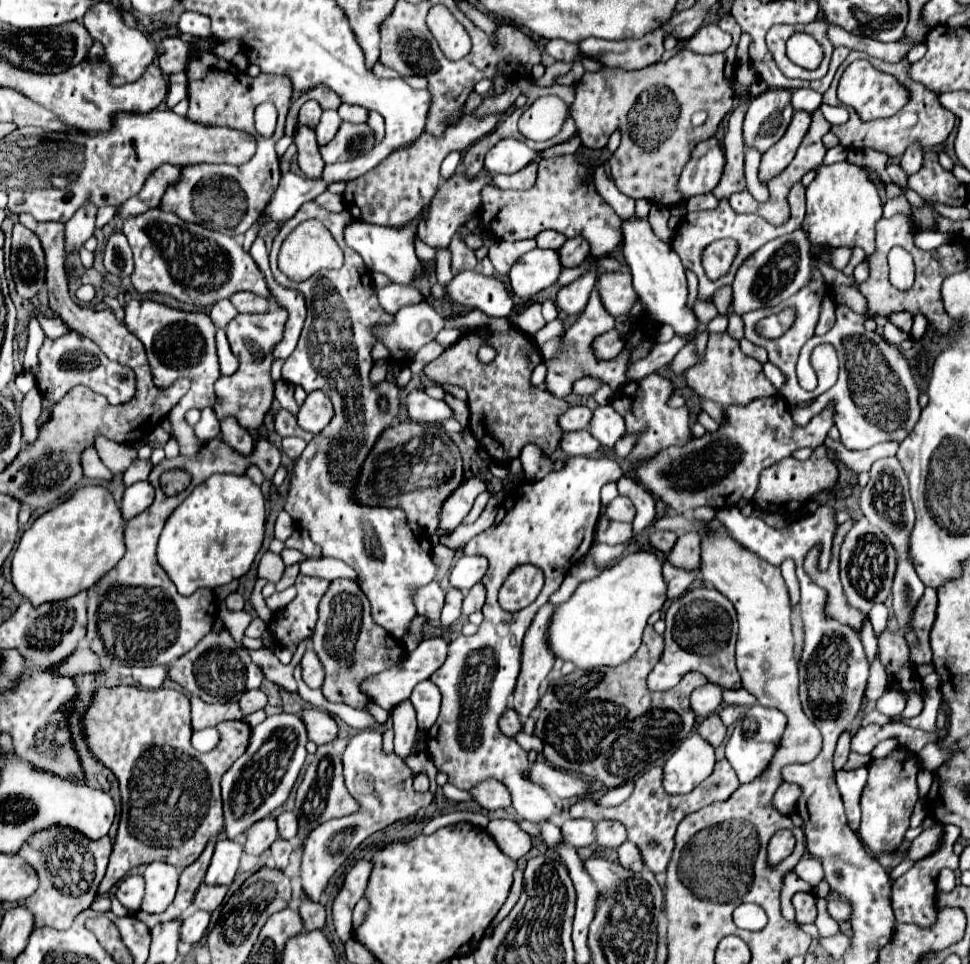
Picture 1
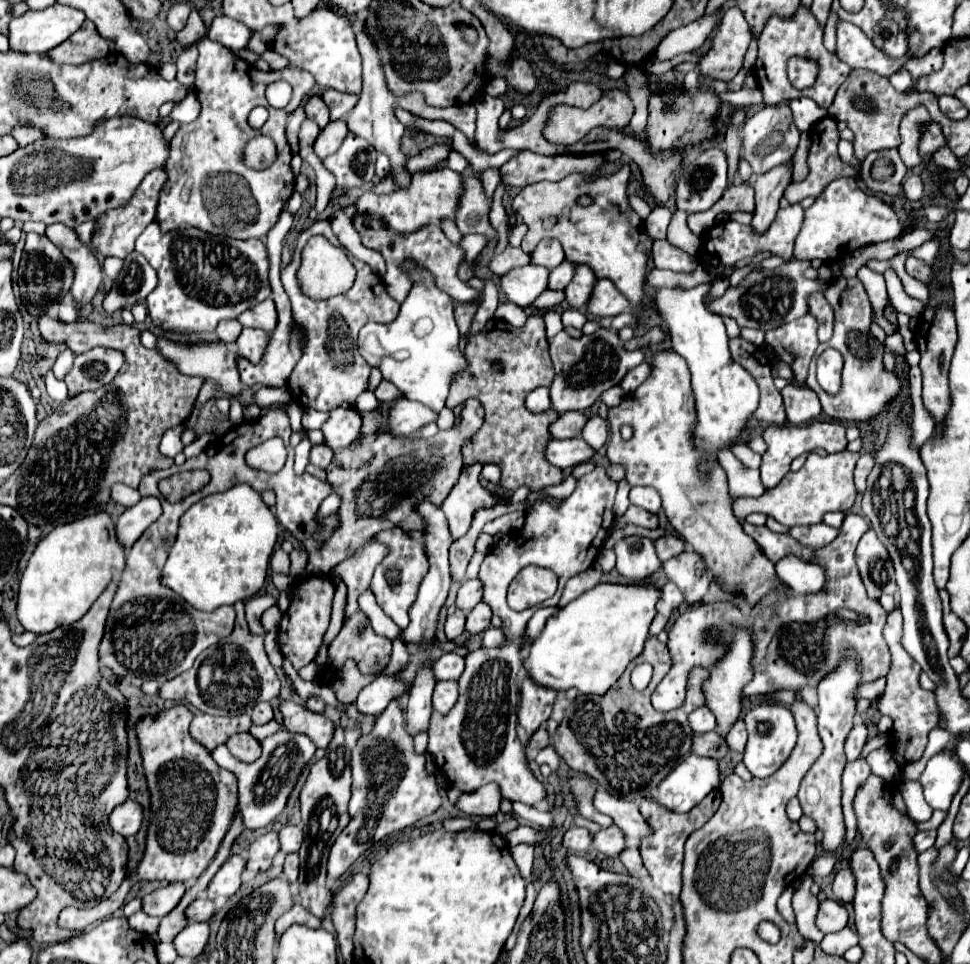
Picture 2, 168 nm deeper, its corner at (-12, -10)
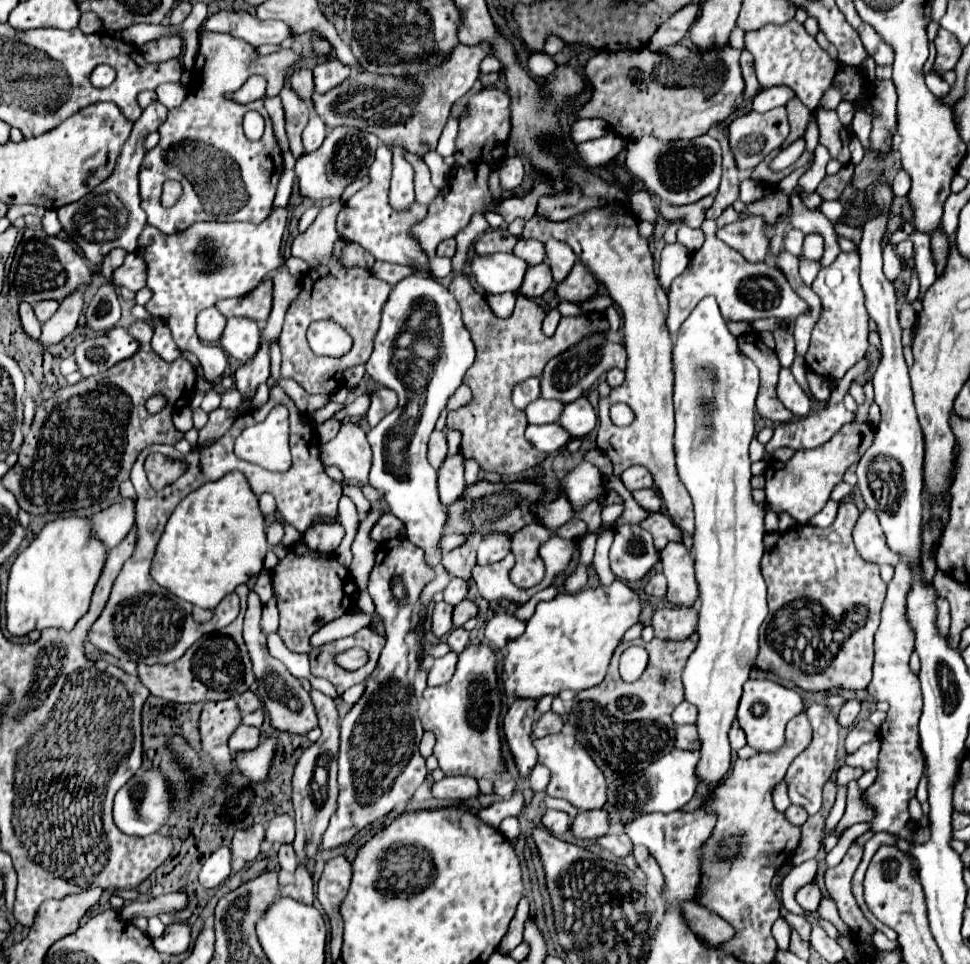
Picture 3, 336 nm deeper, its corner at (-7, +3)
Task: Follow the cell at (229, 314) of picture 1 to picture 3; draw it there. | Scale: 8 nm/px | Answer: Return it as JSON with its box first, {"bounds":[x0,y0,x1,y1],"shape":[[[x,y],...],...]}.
{"bounds":[197,308,227,342],"shape":[[[207,308],[197,316],[197,334],[205,342],[215,342],[223,334],[227,318],[217,308]]]}

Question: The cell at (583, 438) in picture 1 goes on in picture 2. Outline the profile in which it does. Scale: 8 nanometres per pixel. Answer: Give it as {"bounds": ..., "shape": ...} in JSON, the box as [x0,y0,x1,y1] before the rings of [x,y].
{"bounds":[546,437,594,469],"shape":[[[574,437],[574,439],[552,439],[546,445],[546,461],[554,467],[560,469],[572,469],[578,463],[590,461],[594,455],[592,447],[584,445],[582,437]]]}

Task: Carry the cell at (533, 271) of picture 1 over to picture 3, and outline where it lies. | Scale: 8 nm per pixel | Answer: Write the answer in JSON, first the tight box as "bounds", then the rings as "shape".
{"bounds":[471,254,529,294],"shape":[[[489,254],[471,258],[473,276],[487,294],[517,292],[529,264],[523,264],[515,254]]]}

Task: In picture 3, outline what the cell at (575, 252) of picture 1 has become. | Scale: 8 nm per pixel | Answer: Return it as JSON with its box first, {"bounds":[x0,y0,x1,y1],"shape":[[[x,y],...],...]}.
{"bounds":[521,262,553,298],"shape":[[[547,262],[531,266],[525,274],[523,286],[521,286],[521,294],[527,298],[537,298],[543,292],[549,290],[549,286],[553,284],[553,276],[551,276],[551,268],[547,268]]]}

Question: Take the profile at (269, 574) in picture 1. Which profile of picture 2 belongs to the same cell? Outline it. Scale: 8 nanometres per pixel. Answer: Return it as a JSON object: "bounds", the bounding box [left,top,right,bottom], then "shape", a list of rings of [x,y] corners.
{"bounds":[270,549,290,575],"shape":[[[276,549],[272,559],[270,559],[270,567],[274,573],[284,573],[288,575],[290,573],[290,559],[288,559],[288,553],[284,553],[282,549]]]}

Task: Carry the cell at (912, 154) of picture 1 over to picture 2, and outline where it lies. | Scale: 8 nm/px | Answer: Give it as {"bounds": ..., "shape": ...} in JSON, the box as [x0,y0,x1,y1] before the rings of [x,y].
{"bounds":[902,175,924,201],"shape":[[[912,175],[912,177],[908,177],[908,179],[904,181],[902,189],[904,189],[906,199],[910,199],[910,201],[918,201],[918,199],[922,197],[922,191],[924,191],[922,177],[920,177],[920,175]]]}

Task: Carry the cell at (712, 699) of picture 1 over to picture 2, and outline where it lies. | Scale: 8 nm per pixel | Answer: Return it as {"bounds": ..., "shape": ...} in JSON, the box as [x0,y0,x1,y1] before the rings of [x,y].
{"bounds":[688,707,716,733],"shape":[[[700,707],[692,711],[688,717],[688,723],[694,733],[708,733],[708,731],[714,731],[716,727],[716,719],[712,717],[712,713],[708,713],[708,707]]]}

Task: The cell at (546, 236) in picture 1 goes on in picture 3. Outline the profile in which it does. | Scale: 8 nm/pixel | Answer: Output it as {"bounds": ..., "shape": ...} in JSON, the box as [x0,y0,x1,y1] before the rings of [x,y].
{"bounds":[513,240,547,266],"shape":[[[519,240],[515,250],[513,250],[519,258],[523,258],[527,264],[535,266],[535,264],[541,264],[547,256],[547,252],[543,250],[543,242],[537,242],[537,240]]]}

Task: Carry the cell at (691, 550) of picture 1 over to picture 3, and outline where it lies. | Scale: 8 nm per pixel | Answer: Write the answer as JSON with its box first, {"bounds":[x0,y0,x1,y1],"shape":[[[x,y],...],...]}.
{"bounds":[661,542,699,606],"shape":[[[669,542],[661,550],[663,574],[669,590],[667,600],[673,606],[693,606],[699,596],[699,584],[695,580],[695,560],[683,542]]]}

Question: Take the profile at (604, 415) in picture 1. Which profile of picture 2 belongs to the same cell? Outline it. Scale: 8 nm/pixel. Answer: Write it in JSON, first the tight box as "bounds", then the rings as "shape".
{"bounds":[582,415,608,449],"shape":[[[598,415],[590,417],[590,419],[586,421],[584,429],[582,429],[582,439],[584,439],[592,449],[604,447],[606,441],[608,441],[608,423],[606,423],[602,417],[598,417]]]}

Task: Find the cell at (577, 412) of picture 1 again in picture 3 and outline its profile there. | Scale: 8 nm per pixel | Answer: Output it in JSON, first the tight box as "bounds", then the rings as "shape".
{"bounds":[525,400,565,424],"shape":[[[535,400],[525,408],[529,424],[551,424],[559,420],[559,412],[563,412],[565,404],[559,400]]]}

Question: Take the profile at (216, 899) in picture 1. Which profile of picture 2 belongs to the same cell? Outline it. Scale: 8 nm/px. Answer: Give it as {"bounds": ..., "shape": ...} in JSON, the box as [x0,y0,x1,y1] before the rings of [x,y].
{"bounds":[186,897,214,923],"shape":[[[198,897],[196,901],[192,901],[192,905],[188,905],[186,909],[186,919],[188,923],[194,923],[194,921],[208,921],[212,915],[214,915],[214,903],[208,899],[208,897]]]}

